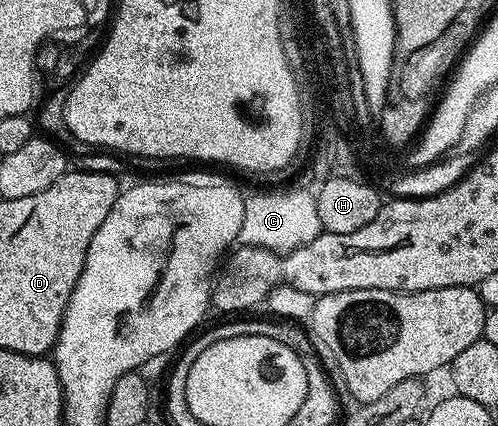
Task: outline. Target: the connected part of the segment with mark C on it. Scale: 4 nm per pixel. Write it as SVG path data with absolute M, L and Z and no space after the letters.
M305 187L291 190L290 193L280 193L271 189L267 194L257 193L253 199L243 202L243 222L239 232L239 241L243 245L257 245L261 249L273 249L282 255L289 249L296 249L318 237L323 224L317 215L315 195L310 194Z

